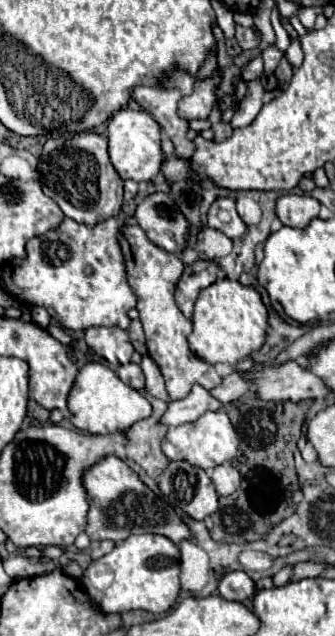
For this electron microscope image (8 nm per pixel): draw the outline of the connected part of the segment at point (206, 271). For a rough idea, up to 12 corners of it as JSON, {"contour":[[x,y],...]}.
{"contour":[[215,260],[187,264],[175,302],[191,318],[199,292],[217,280]]}

